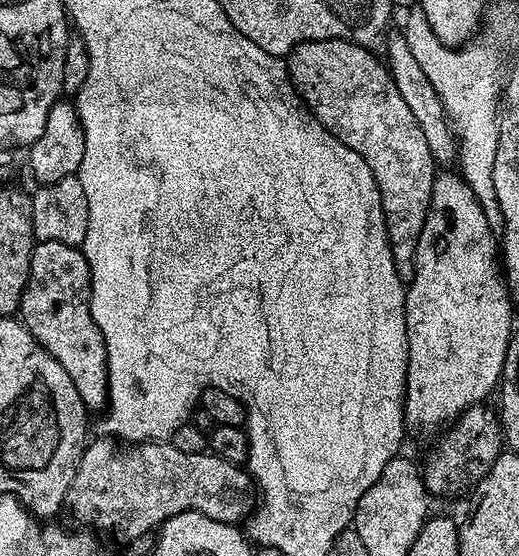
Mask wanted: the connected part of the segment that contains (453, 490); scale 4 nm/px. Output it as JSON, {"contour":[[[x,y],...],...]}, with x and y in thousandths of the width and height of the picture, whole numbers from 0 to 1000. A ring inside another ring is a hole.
{"contour":[[[921,727],[894,737],[848,782],[852,788],[821,820],[815,851],[829,890],[881,888],[902,874],[904,879],[917,876],[933,853],[950,840],[958,822],[969,815],[969,782],[960,746],[952,739],[948,745],[946,739],[933,737],[934,734],[933,728]]]}

